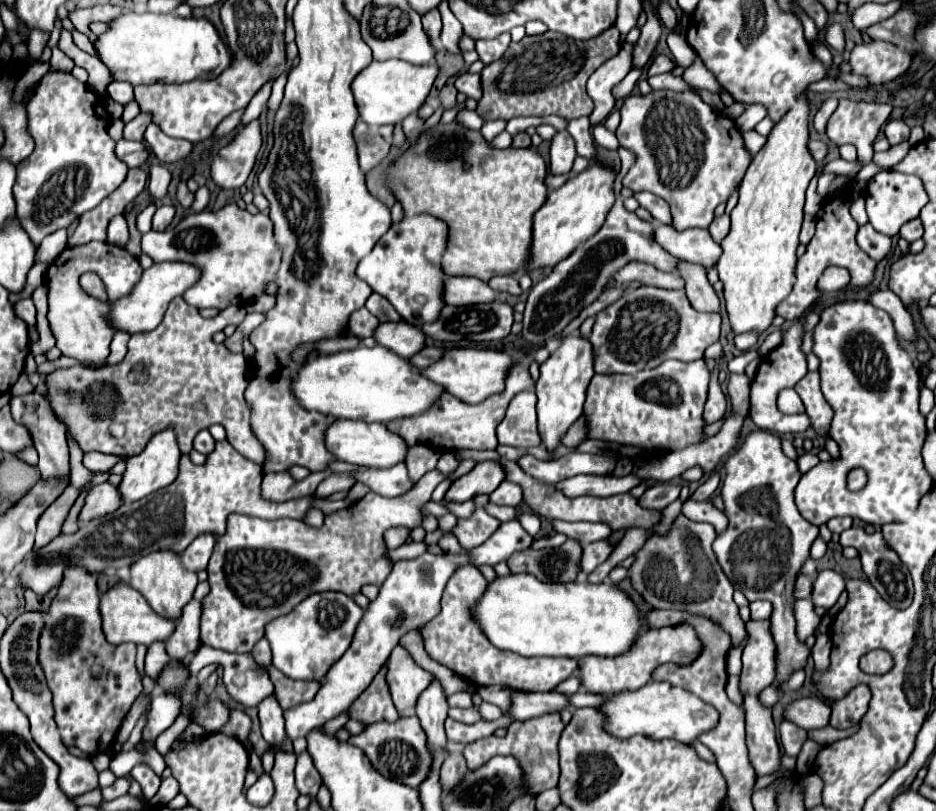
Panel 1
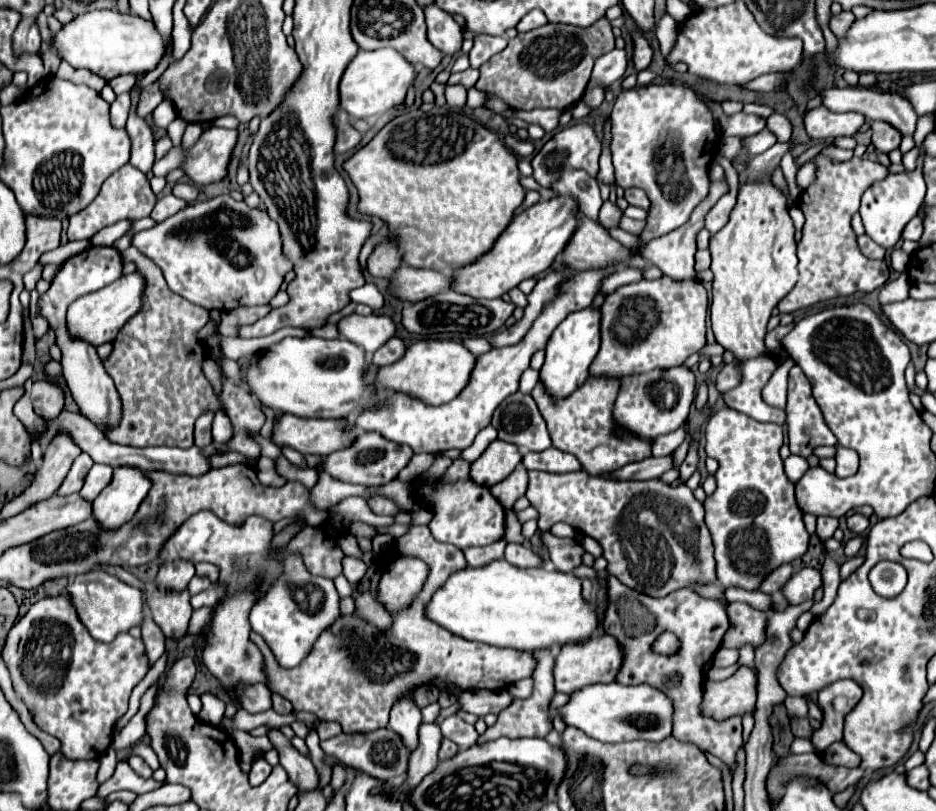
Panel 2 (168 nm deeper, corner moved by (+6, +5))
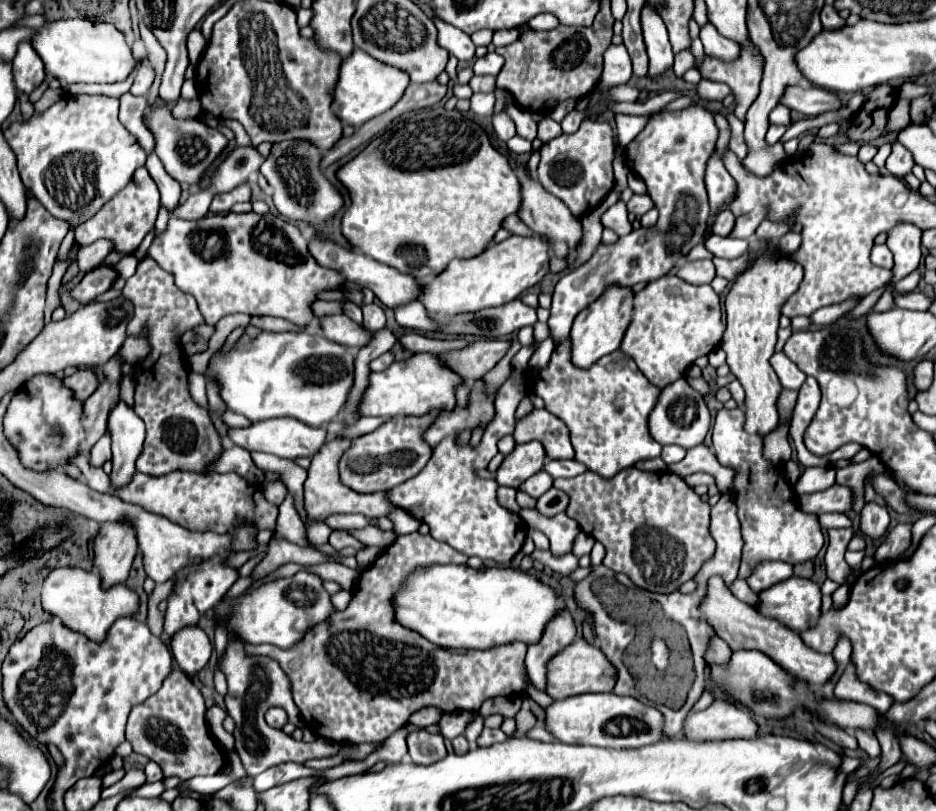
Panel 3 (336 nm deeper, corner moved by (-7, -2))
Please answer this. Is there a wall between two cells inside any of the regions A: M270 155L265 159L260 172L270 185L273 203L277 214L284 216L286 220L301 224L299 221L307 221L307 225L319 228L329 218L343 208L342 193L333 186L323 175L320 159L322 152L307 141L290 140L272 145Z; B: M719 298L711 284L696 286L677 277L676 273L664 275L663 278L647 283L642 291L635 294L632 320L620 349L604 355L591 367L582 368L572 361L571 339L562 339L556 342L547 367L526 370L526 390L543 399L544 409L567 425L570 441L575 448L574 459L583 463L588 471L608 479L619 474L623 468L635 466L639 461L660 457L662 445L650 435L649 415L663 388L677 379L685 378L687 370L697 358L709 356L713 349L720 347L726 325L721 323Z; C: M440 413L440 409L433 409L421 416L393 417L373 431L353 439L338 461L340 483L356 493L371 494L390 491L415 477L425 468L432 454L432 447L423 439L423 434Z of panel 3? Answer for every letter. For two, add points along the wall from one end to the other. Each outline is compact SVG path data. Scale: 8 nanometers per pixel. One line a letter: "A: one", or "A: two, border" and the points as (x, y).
A: one
B: two, border (619, 349), (634, 361), (638, 370), (643, 375), (661, 389)
C: one

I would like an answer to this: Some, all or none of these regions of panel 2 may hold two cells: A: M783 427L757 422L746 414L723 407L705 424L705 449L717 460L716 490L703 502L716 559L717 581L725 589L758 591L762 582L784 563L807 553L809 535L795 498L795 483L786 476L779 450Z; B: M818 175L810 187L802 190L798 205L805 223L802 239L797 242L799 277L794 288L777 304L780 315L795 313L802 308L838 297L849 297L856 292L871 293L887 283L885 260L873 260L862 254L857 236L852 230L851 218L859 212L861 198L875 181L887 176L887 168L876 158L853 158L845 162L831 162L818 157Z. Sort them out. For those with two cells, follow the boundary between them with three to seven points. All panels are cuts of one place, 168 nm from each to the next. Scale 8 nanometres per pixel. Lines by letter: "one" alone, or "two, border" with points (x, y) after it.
A: one
B: one

